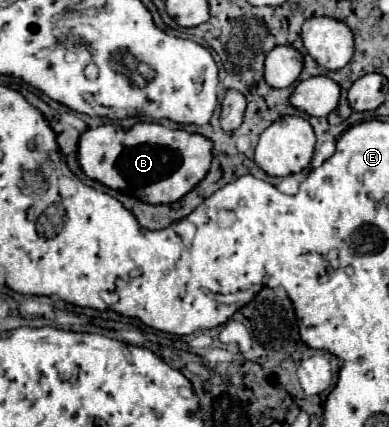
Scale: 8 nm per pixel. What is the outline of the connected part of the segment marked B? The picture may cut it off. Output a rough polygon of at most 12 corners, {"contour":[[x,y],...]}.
{"contour":[[153,122],[79,140],[89,178],[149,204],[205,178],[213,142]]}

